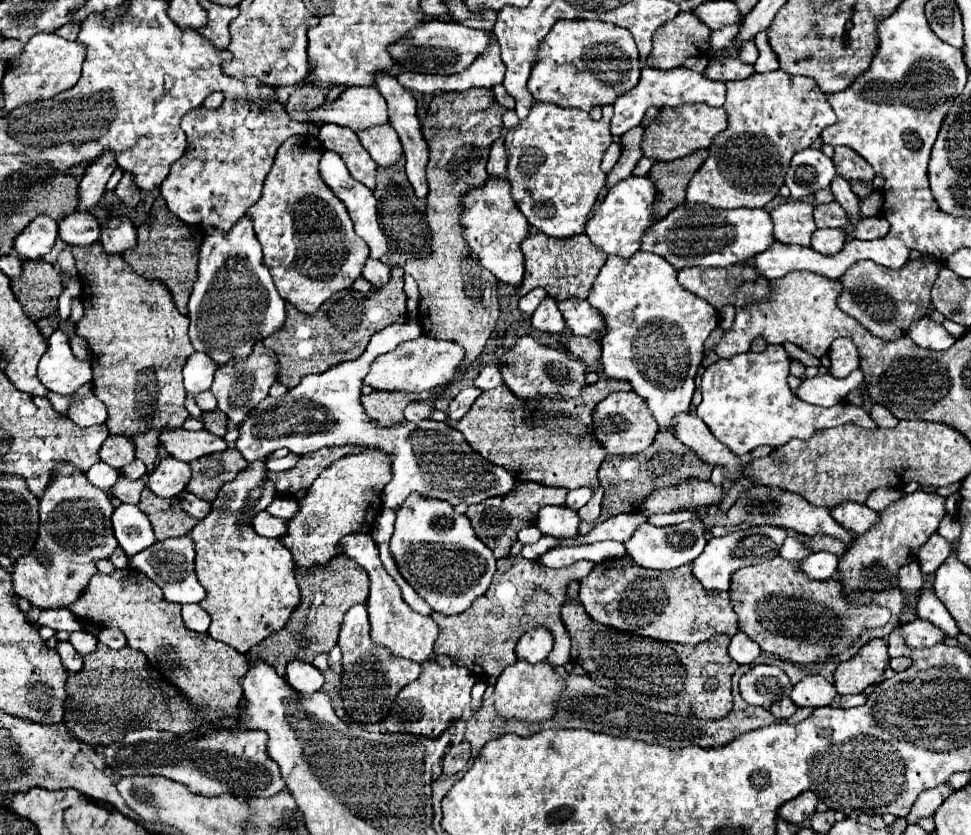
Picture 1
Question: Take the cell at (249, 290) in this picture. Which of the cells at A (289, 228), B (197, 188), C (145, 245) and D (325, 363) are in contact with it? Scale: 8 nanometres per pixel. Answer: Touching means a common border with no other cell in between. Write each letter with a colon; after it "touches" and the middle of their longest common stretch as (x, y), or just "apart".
A: touches (261, 259)
B: touches (222, 230)
C: touches (196, 271)
D: touches (283, 323)

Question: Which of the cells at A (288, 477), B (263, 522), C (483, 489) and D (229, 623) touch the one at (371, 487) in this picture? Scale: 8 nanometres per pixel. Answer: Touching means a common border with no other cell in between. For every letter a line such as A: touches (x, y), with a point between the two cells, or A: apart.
A: touches (331, 465)
B: touches (286, 532)
C: touches (390, 467)
D: touches (290, 551)

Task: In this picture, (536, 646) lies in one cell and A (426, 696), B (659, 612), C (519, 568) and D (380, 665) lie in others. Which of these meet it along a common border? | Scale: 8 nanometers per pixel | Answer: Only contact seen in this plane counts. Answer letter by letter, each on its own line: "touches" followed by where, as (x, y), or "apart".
A: apart
B: apart
C: touches (530, 630)
D: apart

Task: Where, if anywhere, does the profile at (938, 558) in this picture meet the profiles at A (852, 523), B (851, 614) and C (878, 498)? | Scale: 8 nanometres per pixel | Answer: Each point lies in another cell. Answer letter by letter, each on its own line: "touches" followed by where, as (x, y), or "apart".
A: apart
B: apart
C: apart

